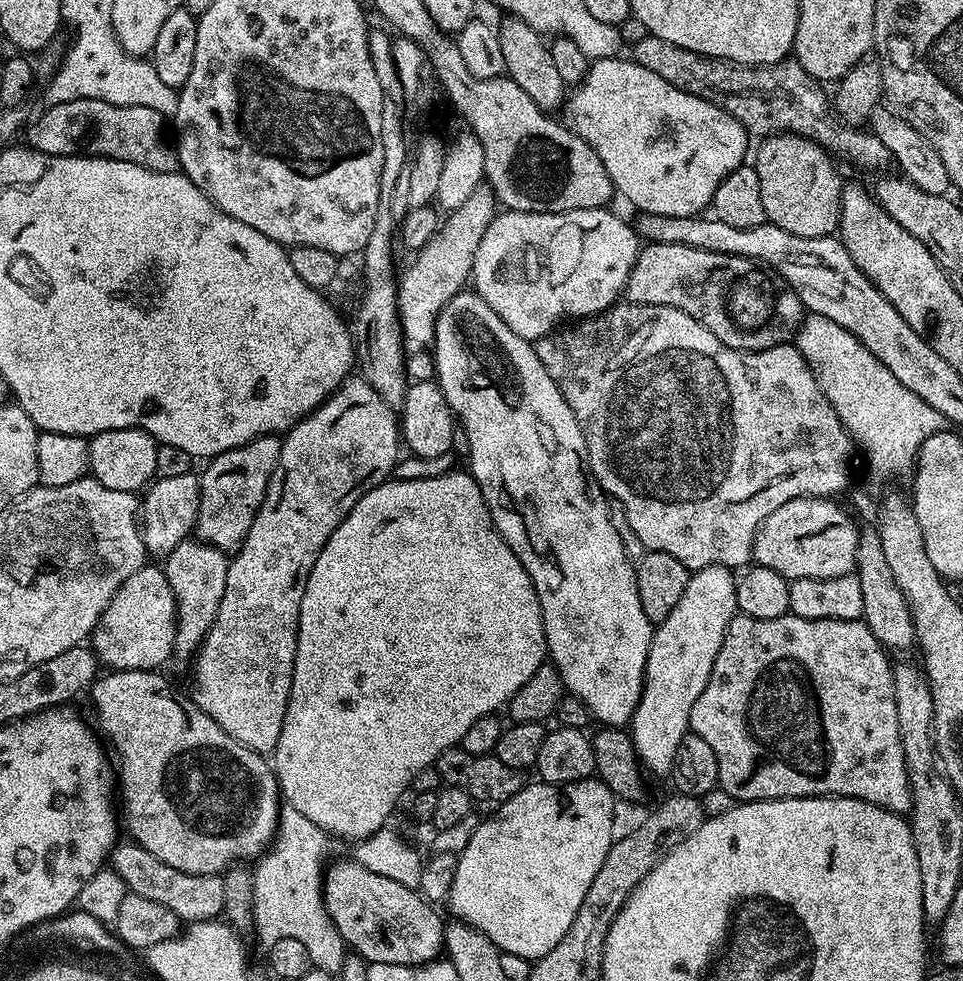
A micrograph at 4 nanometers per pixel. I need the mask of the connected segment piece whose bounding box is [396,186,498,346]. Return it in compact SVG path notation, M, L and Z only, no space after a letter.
M488 186L478 187L460 208L445 217L434 238L415 255L415 261L397 281L396 299L405 339L412 339L414 334L424 346L435 341L438 314L450 298L465 291L472 275L472 263L478 250L478 242L482 242L482 234L486 234L490 222L497 214L498 201L495 192Z

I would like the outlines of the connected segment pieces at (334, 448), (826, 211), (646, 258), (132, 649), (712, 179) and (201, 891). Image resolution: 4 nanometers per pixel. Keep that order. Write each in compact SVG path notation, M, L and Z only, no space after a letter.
M360 374L345 380L323 404L309 416L303 416L281 439L280 457L264 501L260 503L242 546L229 559L226 590L218 614L196 651L196 669L192 672L192 703L214 718L230 738L242 742L242 746L261 754L275 749L290 698L302 594L310 570L314 570L322 546L326 546L330 534L334 534L346 514L354 510L366 493L393 475L401 452L400 425L393 405L387 404L378 390L374 390Z
M790 132L773 134L759 144L754 167L758 186L762 186L765 221L782 226L790 234L798 234L798 238L833 235L840 226L842 191L837 161L807 136L794 136Z
M645 243L632 267L626 296L633 304L682 310L702 322L718 342L739 352L761 352L791 341L806 315L796 291L771 268L681 244Z
M152 562L145 563L143 568L134 570L122 586L114 594L110 606L100 615L90 637L90 647L96 654L97 661L105 664L105 669L121 672L122 670L153 670L163 669L168 659L173 659L172 646L176 637L176 599L170 590L170 582L166 578L163 567L152 565Z
M631 58L591 61L584 83L575 85L575 87L567 93L566 99L562 104L562 113L563 112L563 123L567 124L572 131L577 132L579 136L596 151L598 158L602 158L602 166L606 170L606 174L610 174L613 189L615 189L619 195L621 192L634 207L641 208L639 210L641 213L650 216L701 215L701 213L711 205L718 186L727 178L728 173L734 171L735 168L741 167L741 165L745 163L744 155L748 152L750 133L747 127L745 127L737 117L731 116L730 113L726 110L722 110L718 106L714 106L709 100L703 100L694 94L686 94L686 90L678 90L674 86L662 82L662 78L658 78L658 74L654 74L654 70L646 70L646 66L636 63L636 61Z
M135 842L119 843L110 857L111 869L123 878L125 887L152 902L159 902L172 910L183 923L209 922L217 919L224 909L221 875L194 875L175 870Z

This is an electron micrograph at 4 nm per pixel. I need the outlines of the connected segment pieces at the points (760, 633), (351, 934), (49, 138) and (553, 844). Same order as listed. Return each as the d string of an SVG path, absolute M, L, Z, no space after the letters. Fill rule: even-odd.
M743 614L733 616L724 635L722 650L714 658L714 670L706 682L706 690L698 694L694 710L690 710L689 729L698 734L714 750L718 758L718 787L726 790L738 802L750 800L789 800L795 796L849 796L870 802L887 812L908 814L912 810L912 791L906 774L906 762L902 754L902 734L898 734L898 706L894 706L893 665L888 664L889 653L874 638L863 619L811 620L786 615L782 618L750 618Z
M351 858L340 860L337 864L329 863L323 876L326 912L345 945L368 964L429 964L444 952L445 917L440 917L420 894L415 888L407 888L402 886L402 882L394 882L394 878L386 878L382 874L374 874L374 870L366 870L366 866Z
M78 98L74 102L48 104L45 109L26 128L27 147L35 152L51 156L101 156L130 162L151 172L177 171L175 147L169 137L164 137L165 117L150 110L150 106L118 106L98 98Z
M589 778L569 784L535 783L525 783L524 788L518 790L518 794L514 794L514 798L510 798L493 811L496 812L493 816L485 815L481 819L470 842L466 842L464 849L458 853L457 860L460 861L457 862L456 869L452 872L452 885L448 888L448 908L456 915L453 917L457 921L486 934L486 938L490 938L490 942L494 942L494 946L501 952L518 954L533 962L550 954L550 950L554 950L554 946L558 946L558 942L562 942L562 934L566 934L566 930L570 930L570 922L574 922L574 914L578 914L578 906L582 906L582 898L586 898L586 890L590 890L590 882L594 882L594 874L598 874L598 870L602 870L602 862L606 862L606 854L612 848L614 839L612 827L616 824L616 804L618 805L617 797L613 796L607 784L603 784L599 778Z

